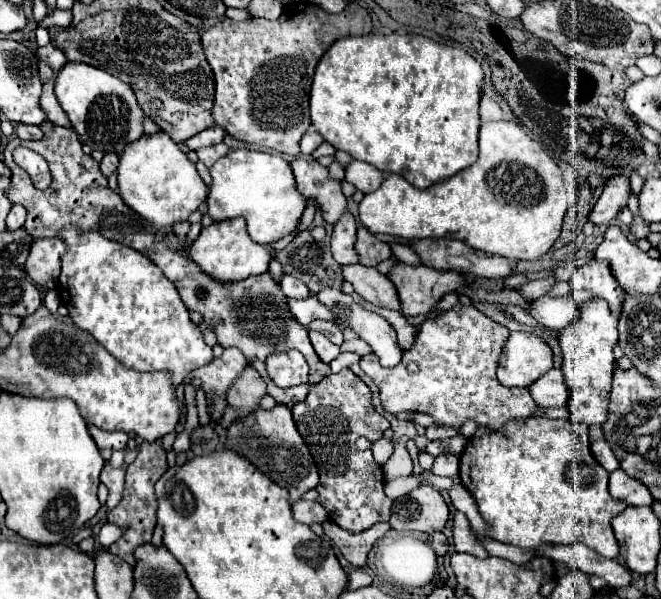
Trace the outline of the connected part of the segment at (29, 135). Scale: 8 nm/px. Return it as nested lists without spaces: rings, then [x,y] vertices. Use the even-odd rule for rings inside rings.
[[[25,123],[17,125],[17,137],[19,139],[39,139],[41,133],[43,131],[39,127],[35,127],[35,125],[25,125]]]

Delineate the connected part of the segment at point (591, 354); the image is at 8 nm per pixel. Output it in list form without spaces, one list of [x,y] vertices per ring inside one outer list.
[[[593,297],[583,303],[575,321],[559,331],[559,343],[563,349],[563,377],[569,387],[567,408],[569,420],[585,425],[603,425],[607,419],[611,375],[615,369],[613,349],[617,345],[617,317],[609,311],[607,301]]]

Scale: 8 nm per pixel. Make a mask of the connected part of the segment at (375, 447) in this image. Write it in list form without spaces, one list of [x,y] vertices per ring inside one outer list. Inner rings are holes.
[[[382,438],[372,444],[371,450],[376,463],[384,465],[392,455],[393,445],[391,441],[388,442],[386,438]]]

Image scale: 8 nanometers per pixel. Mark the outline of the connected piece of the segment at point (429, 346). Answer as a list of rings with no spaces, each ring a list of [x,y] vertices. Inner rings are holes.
[[[455,305],[449,311],[443,311],[439,317],[435,319],[425,319],[415,343],[411,345],[411,349],[403,351],[403,359],[397,367],[393,369],[383,369],[379,363],[379,357],[375,357],[375,353],[369,353],[365,357],[361,357],[361,369],[365,371],[365,375],[371,377],[371,381],[379,387],[381,393],[381,403],[383,409],[397,415],[403,411],[413,411],[413,413],[427,413],[433,417],[433,425],[435,427],[455,427],[461,429],[465,421],[475,421],[477,429],[489,429],[495,433],[501,433],[503,427],[513,421],[513,419],[529,419],[535,411],[537,405],[531,399],[527,389],[521,387],[505,387],[499,383],[496,371],[498,360],[503,348],[509,337],[507,327],[495,323],[493,319],[489,319],[487,315],[483,315],[479,309],[475,309],[473,305]],[[409,361],[415,361],[419,365],[419,373],[409,373],[405,367]]]

